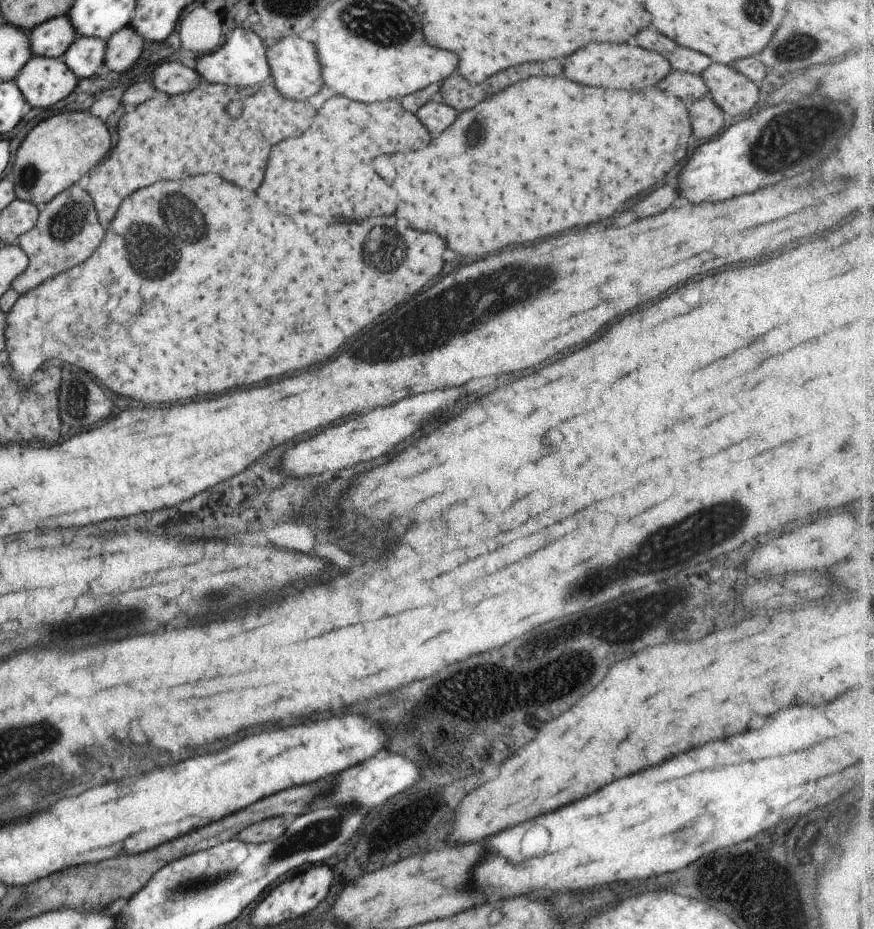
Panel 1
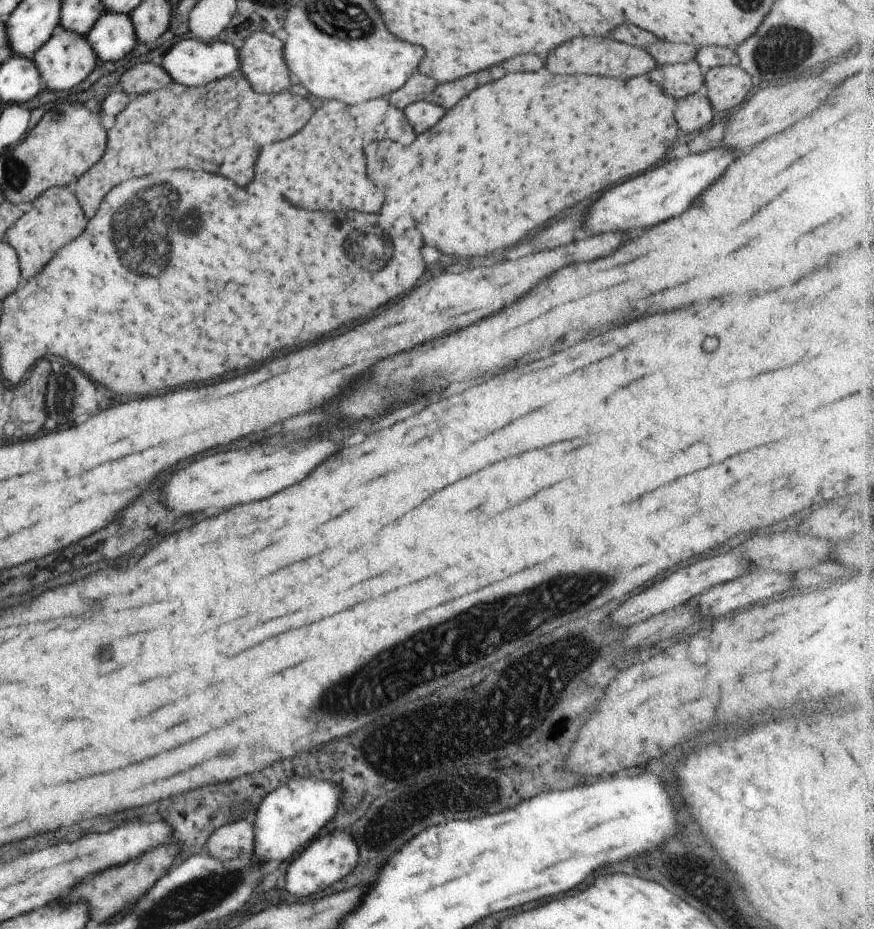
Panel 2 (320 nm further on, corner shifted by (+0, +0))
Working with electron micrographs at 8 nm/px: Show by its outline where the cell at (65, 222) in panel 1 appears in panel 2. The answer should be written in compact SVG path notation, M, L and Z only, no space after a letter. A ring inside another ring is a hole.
M52 187L45 190L32 202L30 211L7 228L5 240L18 255L19 267L24 280L36 276L66 243L80 236L87 227L89 219L83 213L72 187Z

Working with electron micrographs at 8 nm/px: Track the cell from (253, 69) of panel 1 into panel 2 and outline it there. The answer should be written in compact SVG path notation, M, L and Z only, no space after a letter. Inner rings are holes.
M184 38L164 54L161 67L172 76L174 82L184 86L200 86L230 76L239 70L239 66L239 50L232 43L220 42L219 39L204 42L196 38Z

